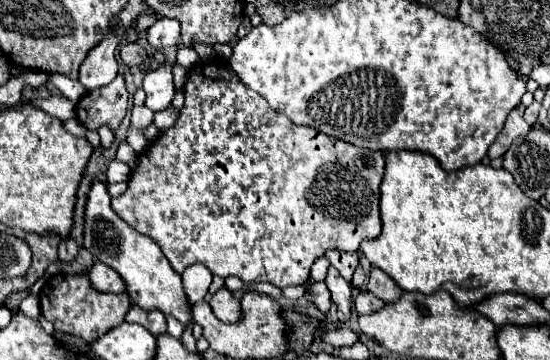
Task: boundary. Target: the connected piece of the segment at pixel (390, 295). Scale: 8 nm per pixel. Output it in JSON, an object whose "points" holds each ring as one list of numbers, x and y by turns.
{"points":[[371,267,369,279,367,279,367,291,371,291,373,295,377,295,379,299,383,299,385,303,397,301,401,297,401,293,403,293,399,289,399,285,387,273,383,273,377,267]]}

